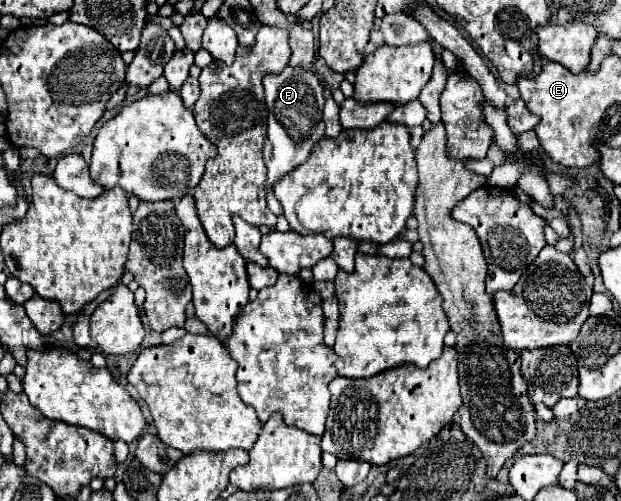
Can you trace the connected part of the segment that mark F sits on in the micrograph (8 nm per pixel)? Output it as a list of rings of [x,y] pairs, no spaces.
[[[285,67],[283,73],[267,73],[267,77],[263,77],[263,87],[269,109],[263,161],[267,165],[267,187],[273,187],[279,177],[301,165],[309,157],[313,143],[325,135],[325,123],[321,117],[325,97],[317,75],[307,69]]]

